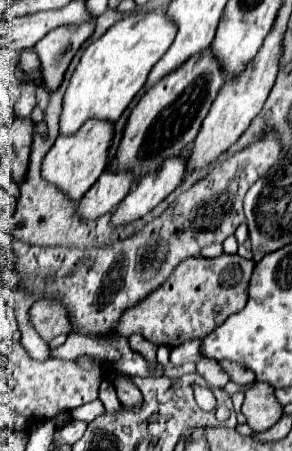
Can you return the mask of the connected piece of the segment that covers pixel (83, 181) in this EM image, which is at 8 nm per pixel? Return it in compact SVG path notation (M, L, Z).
M87 120L73 136L57 136L41 164L43 180L55 184L69 200L79 202L107 166L107 150L113 138L113 124L103 120Z

